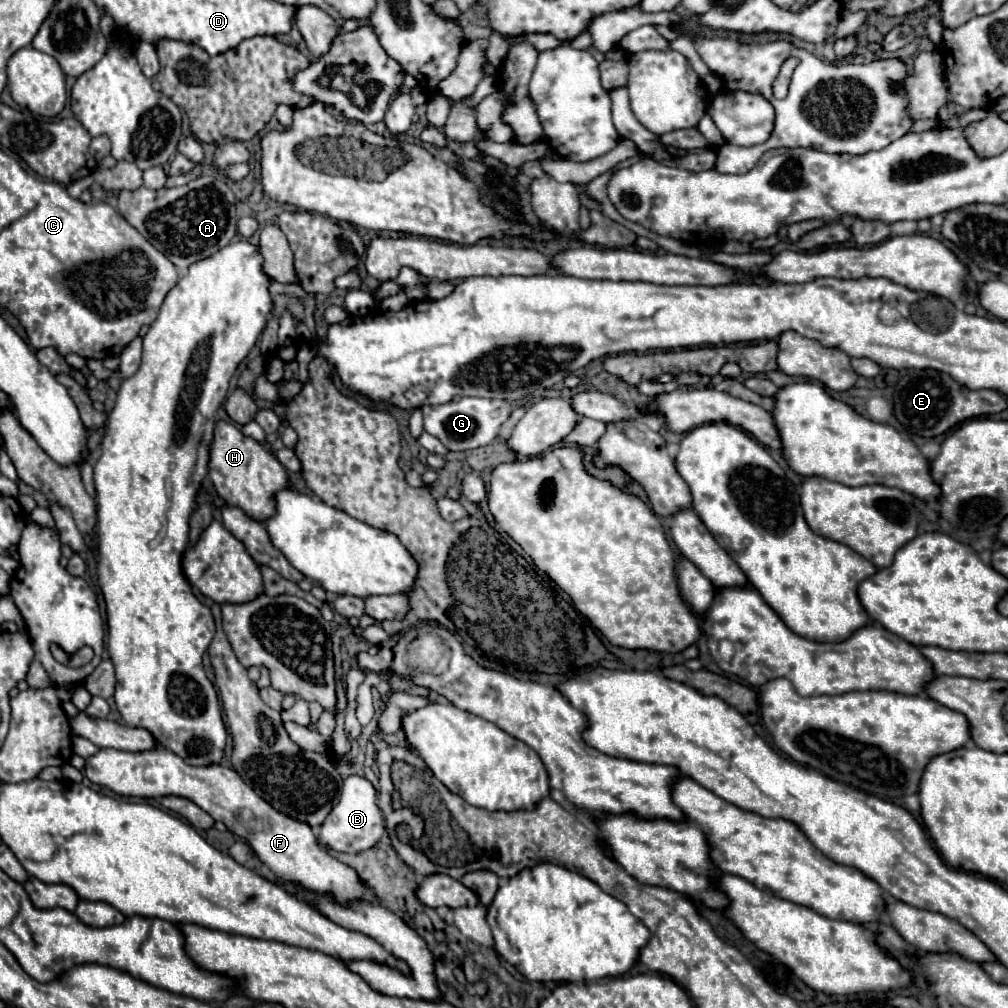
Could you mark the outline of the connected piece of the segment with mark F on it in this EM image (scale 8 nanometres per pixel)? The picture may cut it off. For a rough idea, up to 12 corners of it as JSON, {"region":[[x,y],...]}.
{"region":[[100,749],[86,777],[128,797],[178,795],[246,839],[282,883],[378,903],[312,829],[218,763]]}

